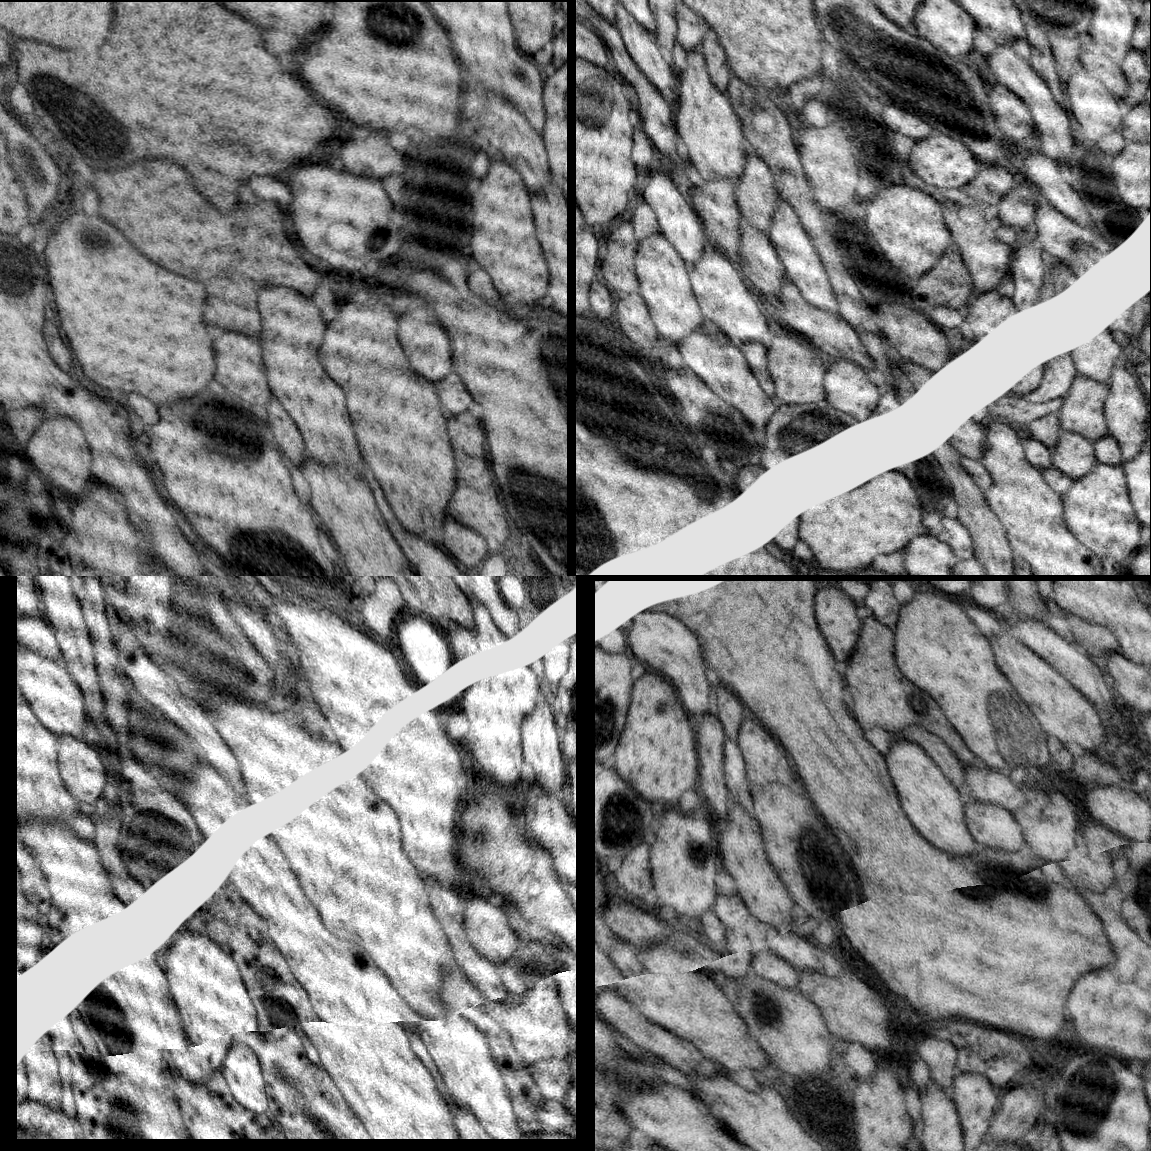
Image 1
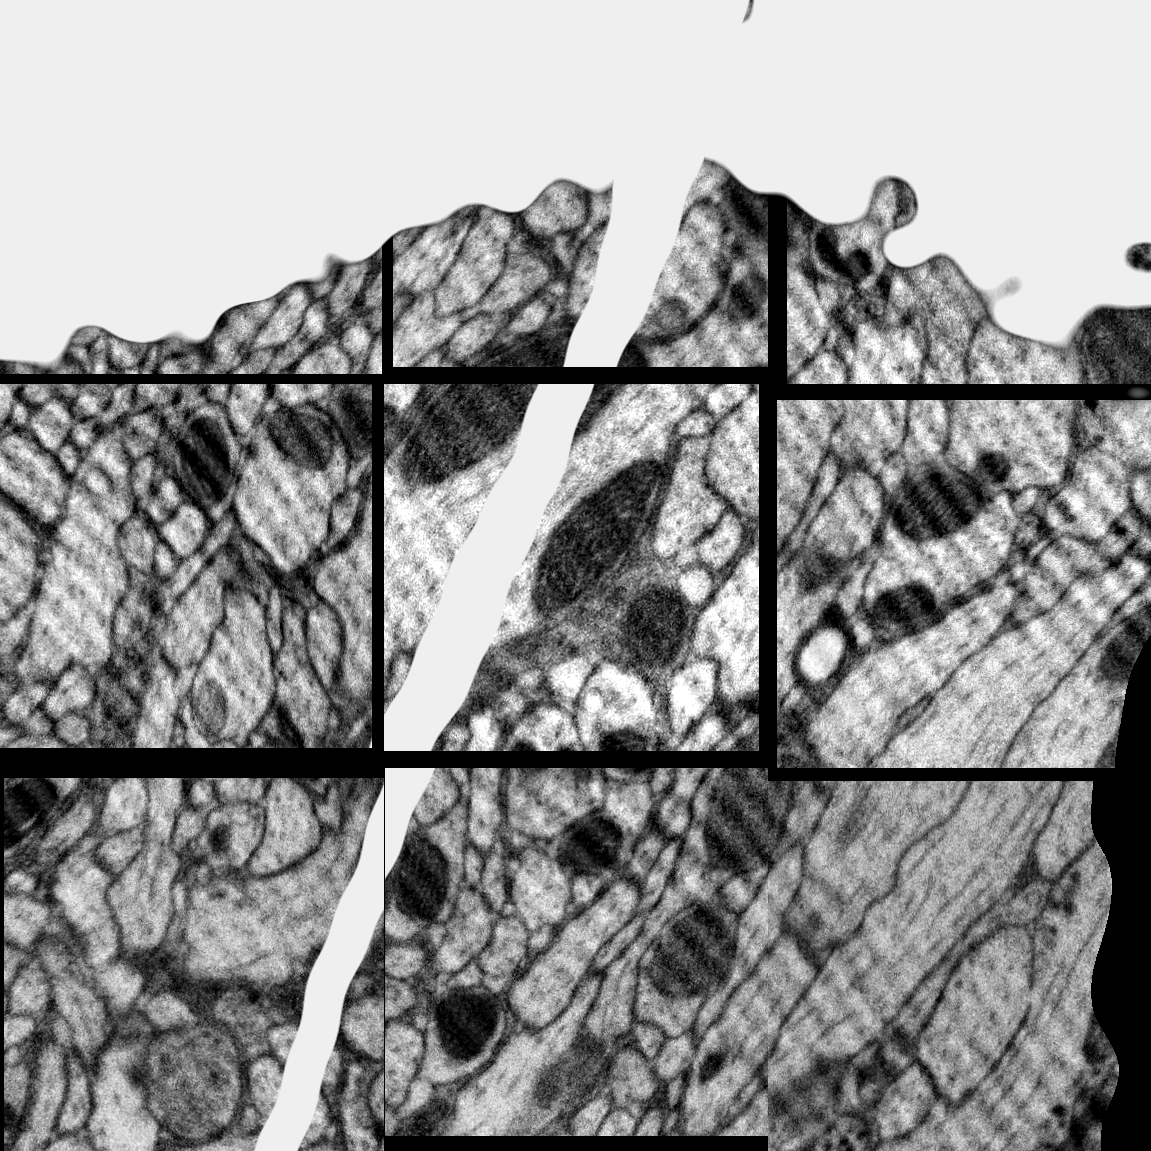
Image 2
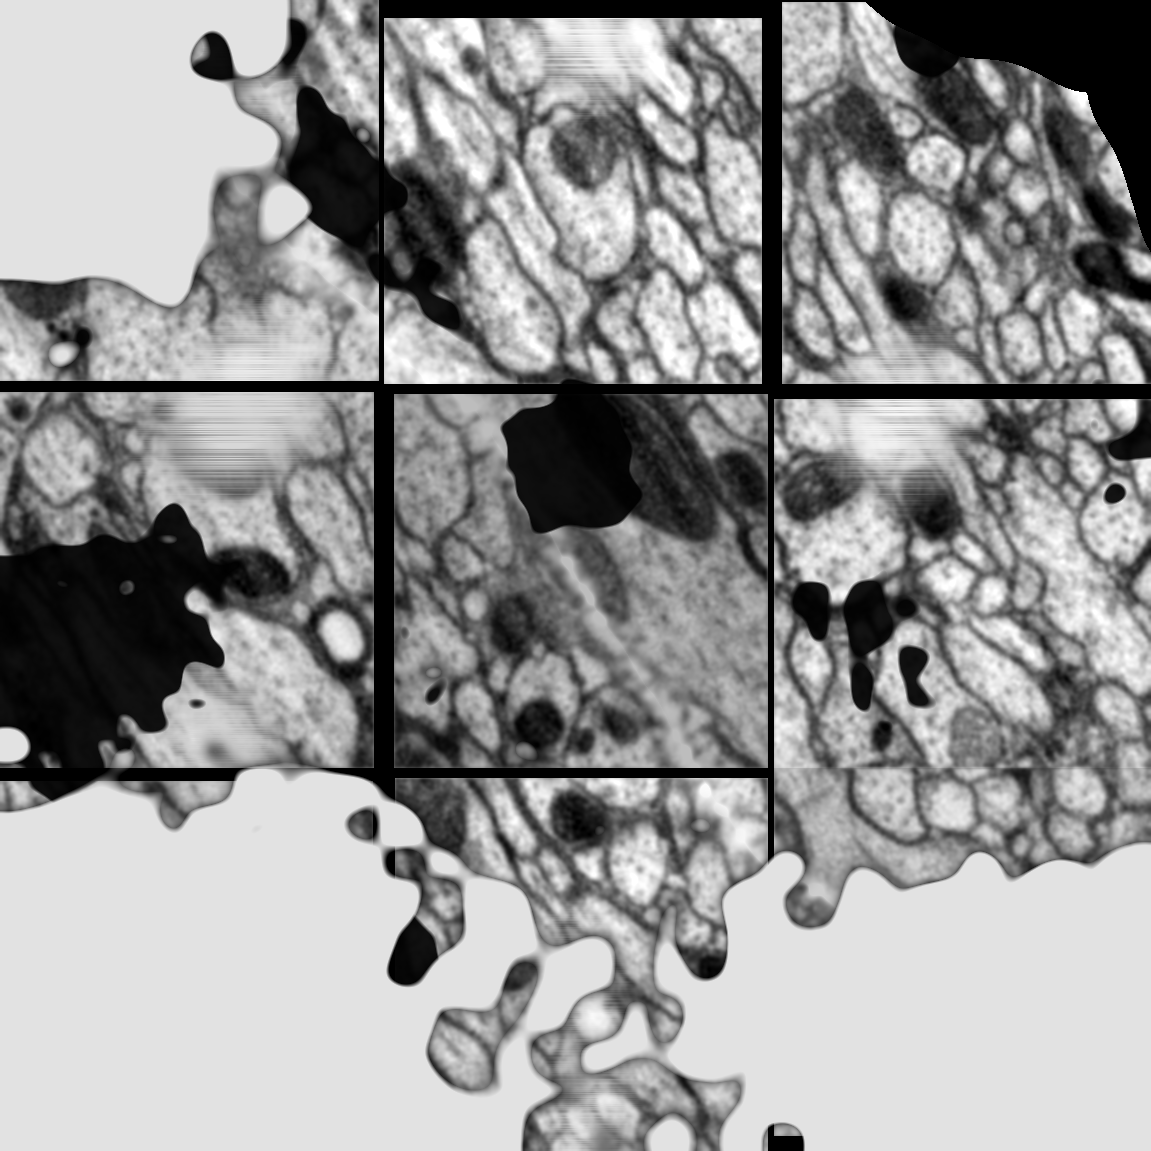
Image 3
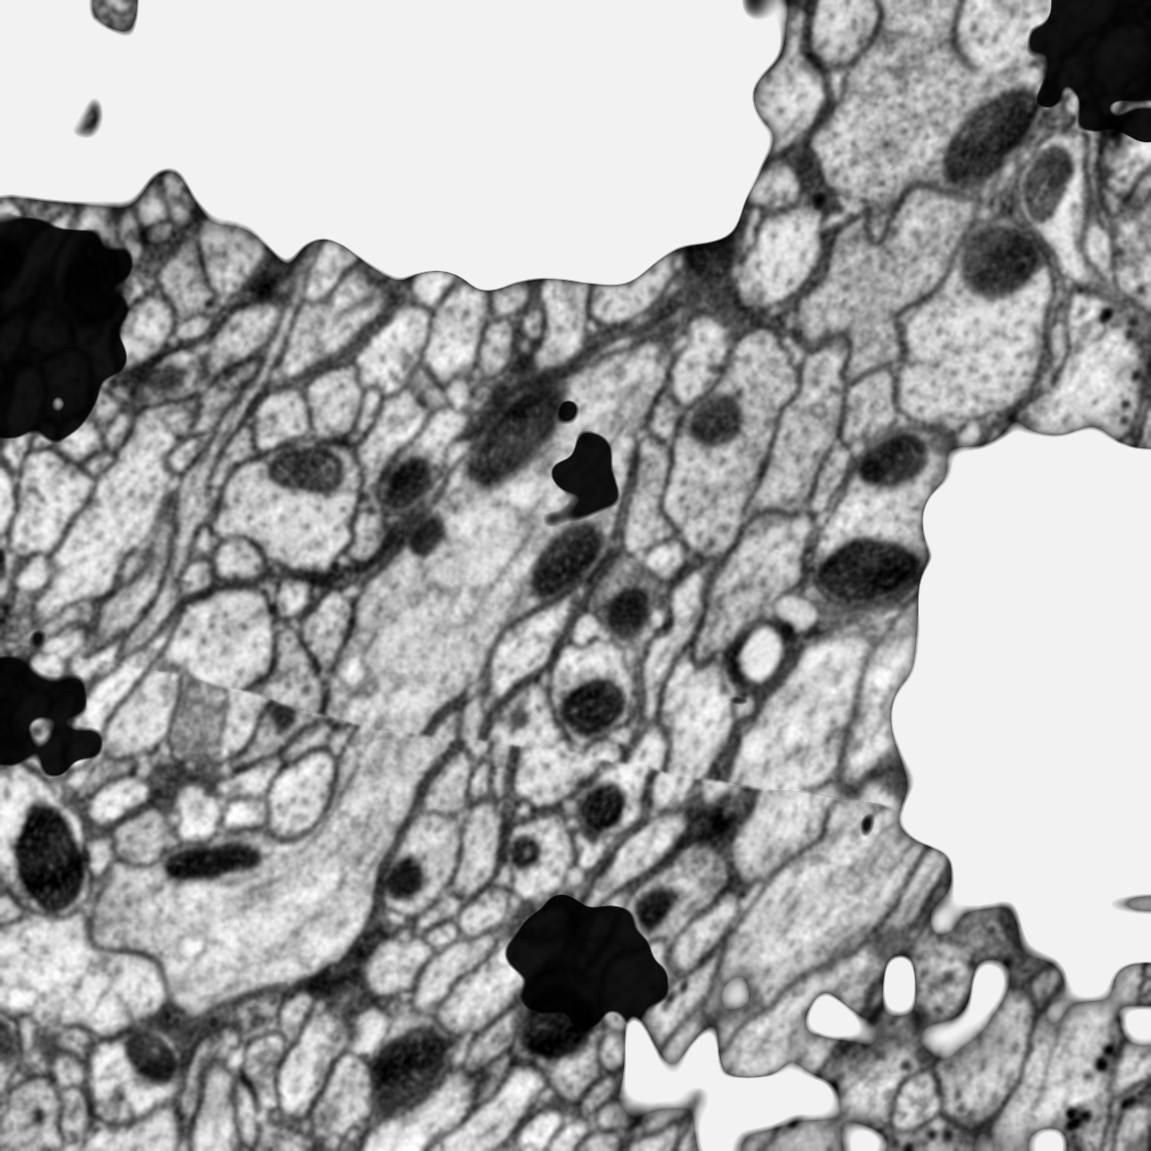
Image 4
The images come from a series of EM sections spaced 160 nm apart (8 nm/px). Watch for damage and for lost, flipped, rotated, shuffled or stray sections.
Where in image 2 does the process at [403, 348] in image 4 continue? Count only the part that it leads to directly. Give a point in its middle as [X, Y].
[421, 268]

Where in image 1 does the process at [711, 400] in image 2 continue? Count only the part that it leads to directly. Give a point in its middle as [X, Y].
[422, 335]

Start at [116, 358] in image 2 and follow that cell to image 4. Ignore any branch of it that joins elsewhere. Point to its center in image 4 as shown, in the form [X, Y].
[141, 339]

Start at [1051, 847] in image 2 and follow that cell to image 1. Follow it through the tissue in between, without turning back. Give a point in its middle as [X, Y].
[83, 773]

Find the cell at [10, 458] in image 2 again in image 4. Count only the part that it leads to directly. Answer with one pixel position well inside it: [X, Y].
[51, 491]

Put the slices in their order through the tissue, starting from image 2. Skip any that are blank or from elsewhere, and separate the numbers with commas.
2, 3, 1, 4

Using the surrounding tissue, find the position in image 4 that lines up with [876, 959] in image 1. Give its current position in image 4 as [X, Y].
[344, 930]

